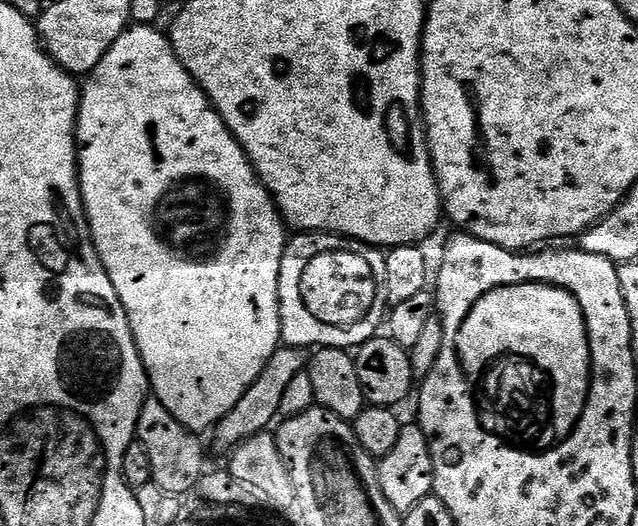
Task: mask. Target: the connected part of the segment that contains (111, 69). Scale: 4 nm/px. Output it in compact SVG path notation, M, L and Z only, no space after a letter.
M132 25L128 30L123 31L118 37L118 41L114 41L114 45L110 45L110 49L106 53L106 57L102 57L102 61L98 61L98 65L93 69L92 74L87 76L86 82L83 84L80 92L80 115L76 119L76 146L78 148L78 170L80 173L80 195L84 198L84 212L88 215L88 224L92 230L92 240L96 246L98 257L102 261L102 265L106 269L106 273L110 277L110 281L114 285L114 293L118 293L118 301L122 301L122 305L126 309L126 317L130 317L130 329L134 333L134 341L138 345L138 353L144 362L144 368L148 374L151 394L158 401L162 401L162 405L166 405L166 409L170 409L170 413L174 413L174 417L178 417L178 421L182 421L182 425L186 425L197 433L204 433L204 430L215 428L218 422L224 419L228 413L248 391L248 387L254 385L259 379L259 375L270 367L273 360L276 359L276 350L281 346L280 337L280 266L282 265L282 257L284 256L284 248L286 246L286 224L280 218L280 211L276 207L276 200L273 199L268 188L264 186L264 182L260 180L256 174L256 168L252 166L248 160L248 154L242 149L242 145L232 135L232 130L224 124L222 117L216 112L212 102L208 100L208 95L194 81L194 77L190 77L190 73L182 65L182 61L178 61L178 57L172 48L172 40L167 34L160 32L161 28L156 25Z

